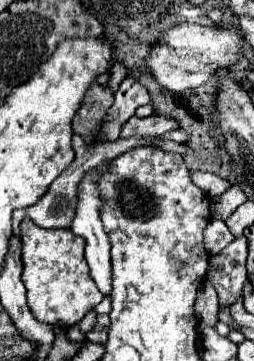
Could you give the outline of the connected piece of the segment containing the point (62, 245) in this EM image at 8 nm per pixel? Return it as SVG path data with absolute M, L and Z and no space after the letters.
M23 220L21 242L27 306L39 322L73 326L103 300L103 294L89 276L89 266L85 262L85 242L83 238L75 236L69 228L45 230L35 226L31 220Z

